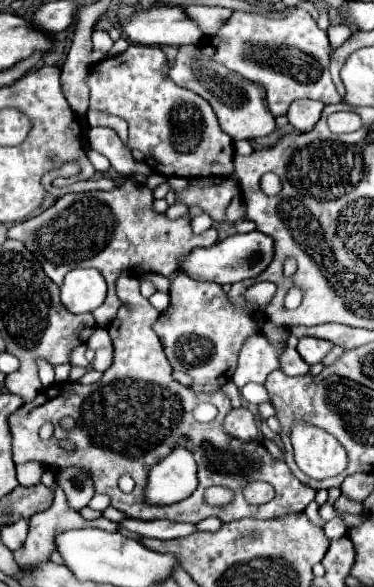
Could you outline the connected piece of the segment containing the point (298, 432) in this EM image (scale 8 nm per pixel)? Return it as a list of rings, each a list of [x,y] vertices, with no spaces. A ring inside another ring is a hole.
[[[296,423],[296,427],[292,427],[290,439],[298,467],[314,479],[334,477],[348,465],[344,447],[340,447],[338,439],[328,435],[326,431]]]

